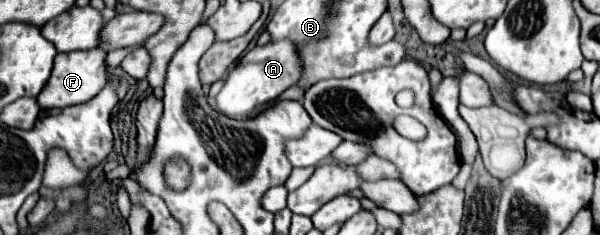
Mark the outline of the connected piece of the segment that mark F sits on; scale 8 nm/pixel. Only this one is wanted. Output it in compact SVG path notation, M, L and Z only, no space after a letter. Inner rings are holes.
M95 48L89 52L57 54L51 78L47 80L45 88L37 96L37 102L41 104L41 108L67 108L67 106L75 106L75 104L85 104L91 98L95 98L107 86L107 80L109 80L105 56L107 56L107 52L101 48Z

